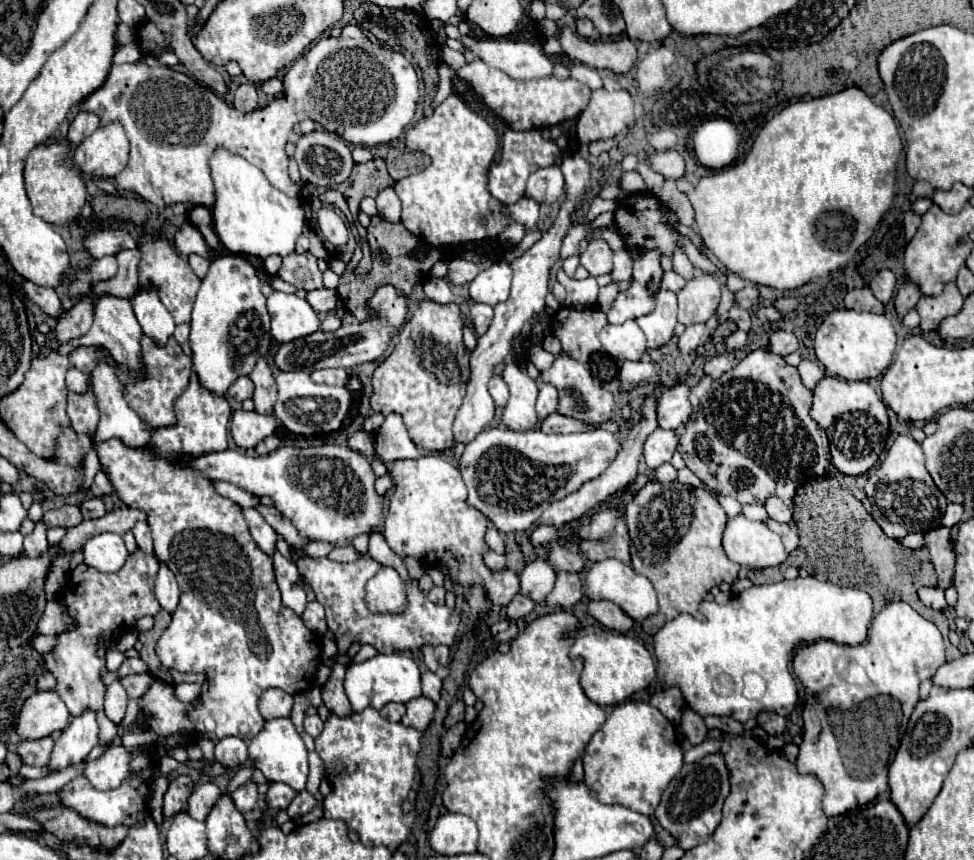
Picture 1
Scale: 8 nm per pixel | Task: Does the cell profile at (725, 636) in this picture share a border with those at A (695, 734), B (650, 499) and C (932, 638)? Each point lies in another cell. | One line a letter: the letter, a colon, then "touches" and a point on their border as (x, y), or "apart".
A: touches (695, 711)
B: touches (679, 615)
C: touches (826, 639)

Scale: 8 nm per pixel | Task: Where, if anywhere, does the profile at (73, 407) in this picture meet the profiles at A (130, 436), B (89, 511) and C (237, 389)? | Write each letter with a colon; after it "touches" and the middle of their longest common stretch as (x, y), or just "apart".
A: touches (97, 409)
B: apart
C: apart

